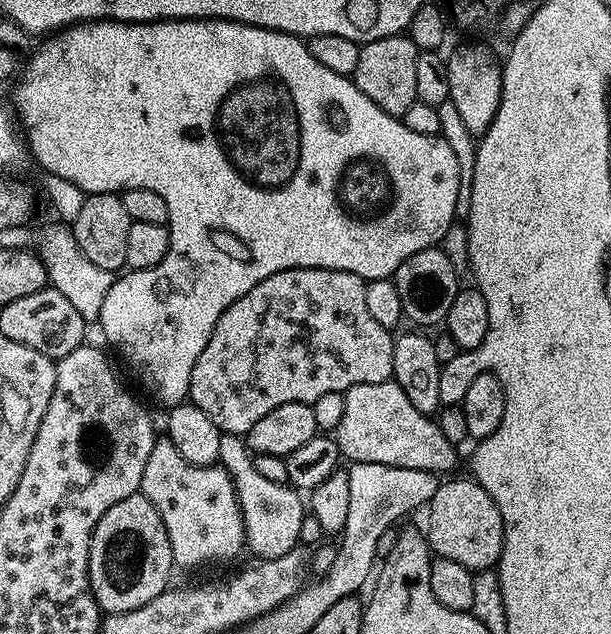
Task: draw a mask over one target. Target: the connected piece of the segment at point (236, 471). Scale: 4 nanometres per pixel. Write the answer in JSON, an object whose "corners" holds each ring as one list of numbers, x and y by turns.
{"corners":[[224,433,220,437,218,463,228,472,234,482,246,530,246,547,254,550,258,559,275,559,284,557,284,553,299,546,300,521,304,521,304,517,308,513,303,496,286,483,268,481,261,473,256,473,254,455,246,446,243,436]]}

